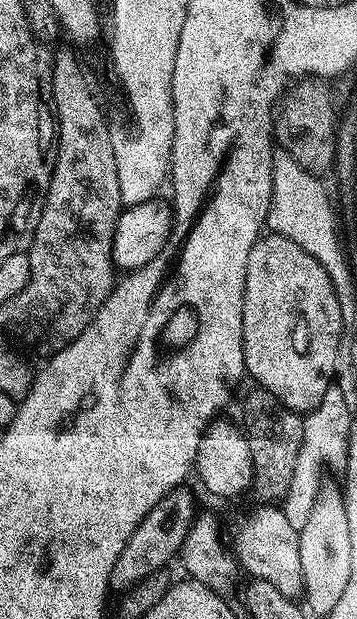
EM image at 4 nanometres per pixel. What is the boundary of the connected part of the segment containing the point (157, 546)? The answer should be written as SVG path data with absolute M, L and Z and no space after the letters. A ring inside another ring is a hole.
M176 489L170 491L158 505L149 512L145 521L129 537L127 548L117 557L117 565L113 565L111 574L111 591L126 593L145 577L154 575L156 571L166 568L171 558L178 556L183 549L183 543L191 532L191 524L197 518L195 511L195 495L191 491Z

